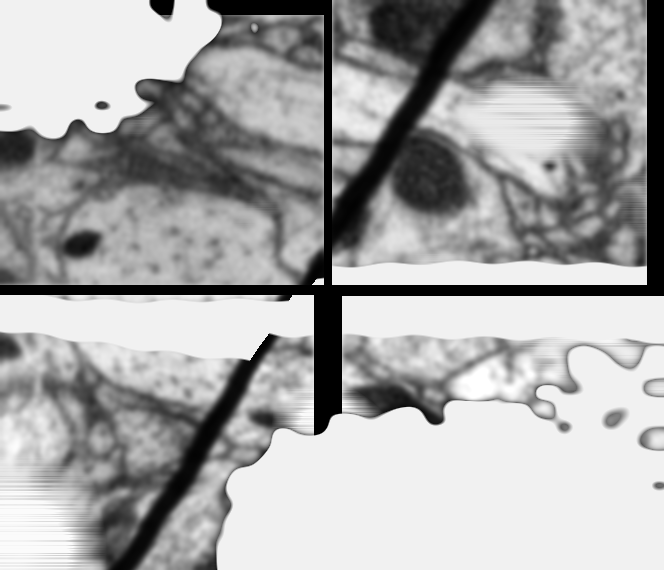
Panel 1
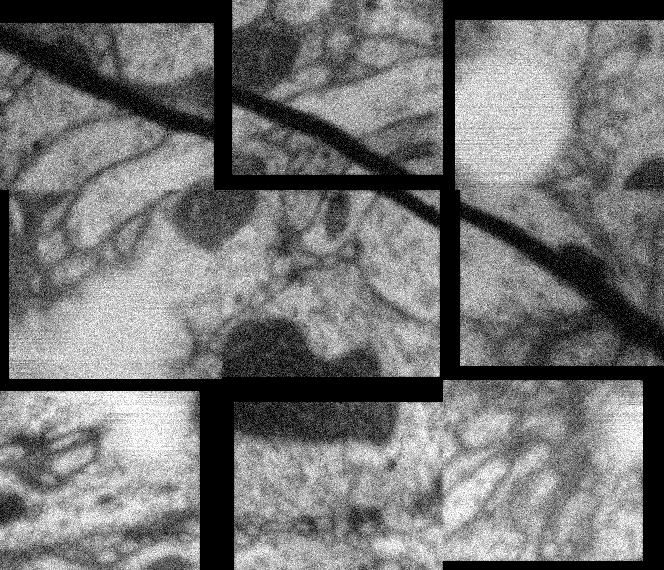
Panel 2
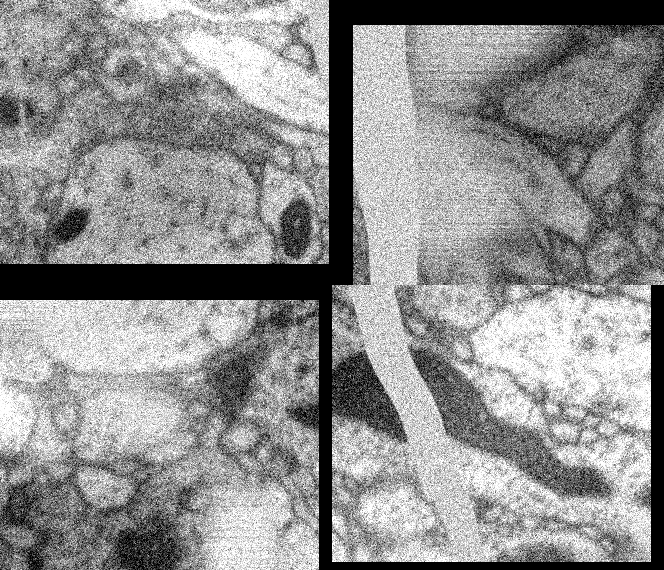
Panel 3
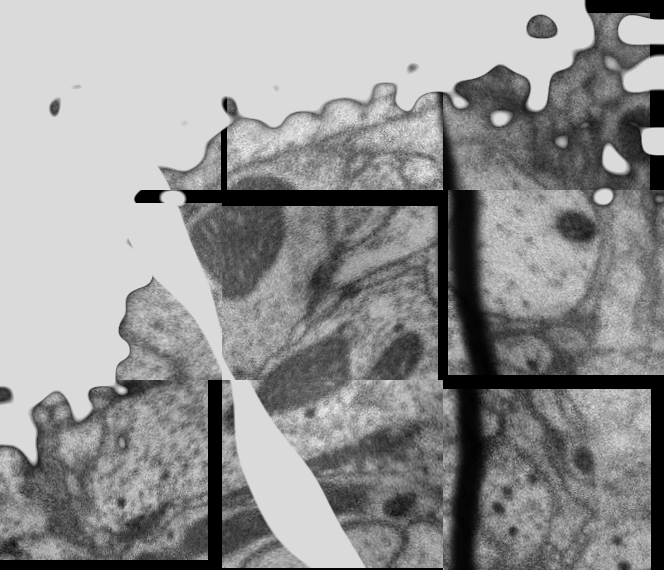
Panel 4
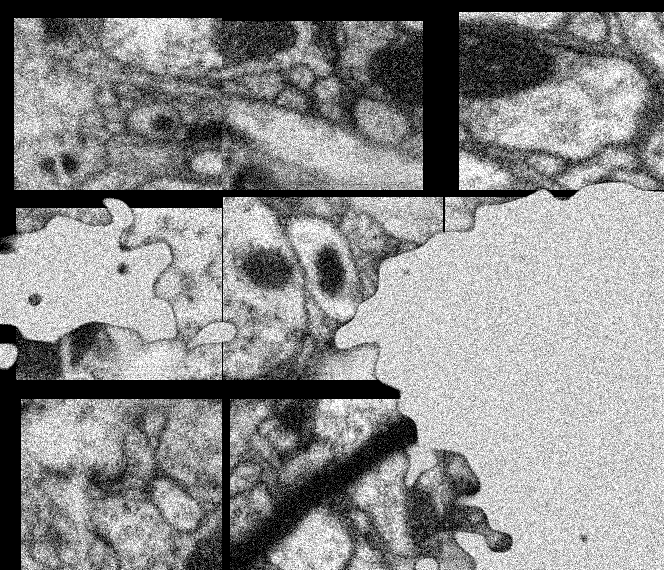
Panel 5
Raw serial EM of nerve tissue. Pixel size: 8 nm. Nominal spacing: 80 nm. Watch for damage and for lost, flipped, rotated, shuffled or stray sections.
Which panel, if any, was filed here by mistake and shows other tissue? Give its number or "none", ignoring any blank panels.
none

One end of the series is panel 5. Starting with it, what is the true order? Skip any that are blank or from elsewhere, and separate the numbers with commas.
5, 3, 1, 2, 4

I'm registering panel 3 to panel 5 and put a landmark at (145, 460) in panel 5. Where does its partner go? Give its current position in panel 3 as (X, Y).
(65, 450)

